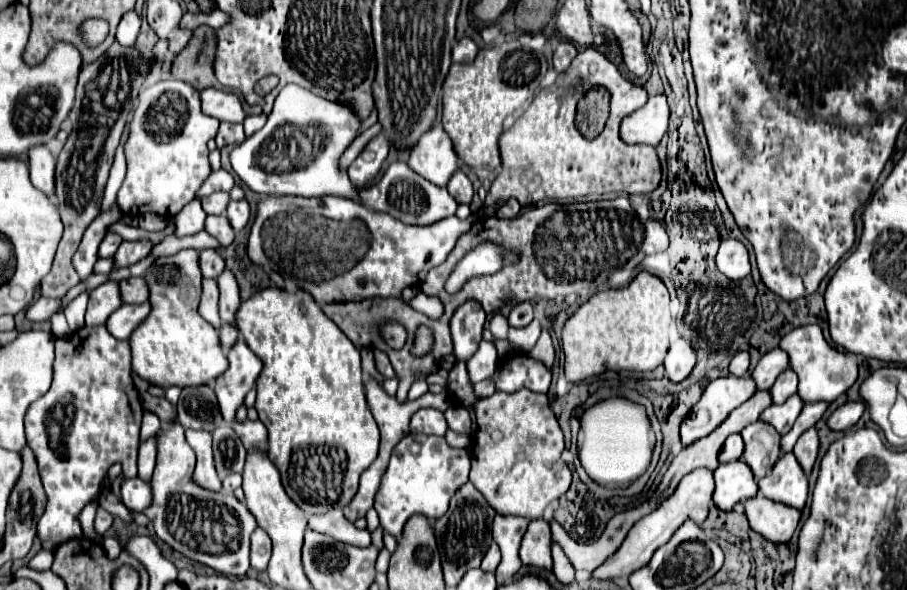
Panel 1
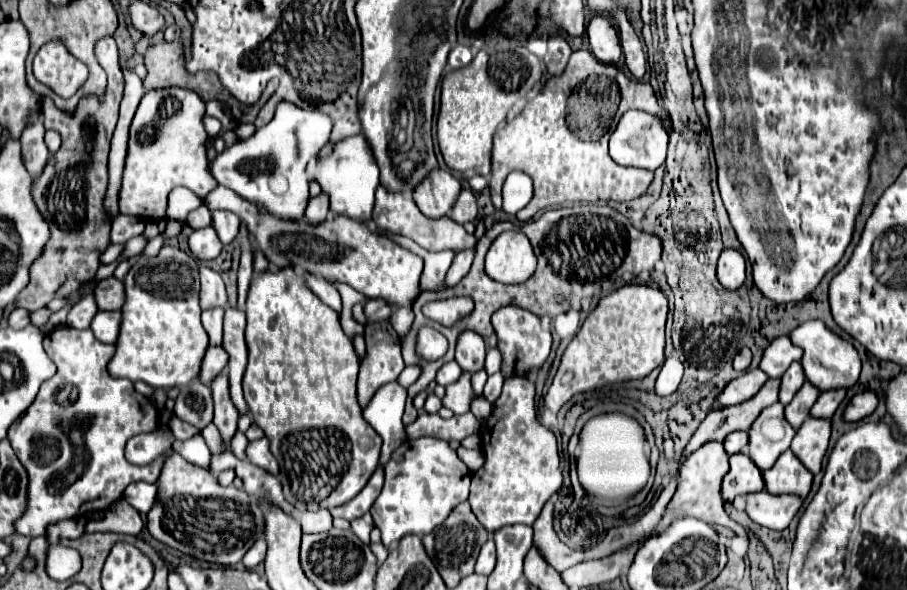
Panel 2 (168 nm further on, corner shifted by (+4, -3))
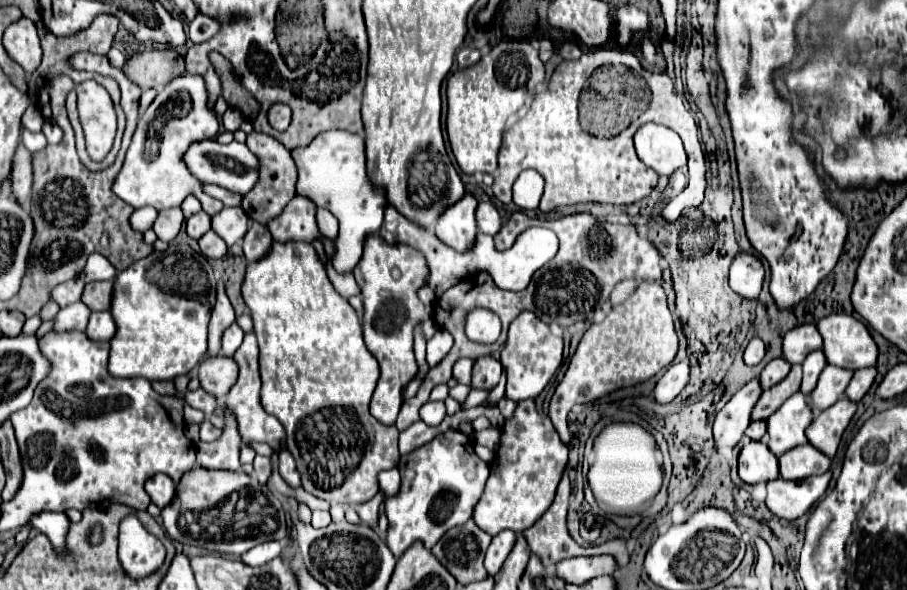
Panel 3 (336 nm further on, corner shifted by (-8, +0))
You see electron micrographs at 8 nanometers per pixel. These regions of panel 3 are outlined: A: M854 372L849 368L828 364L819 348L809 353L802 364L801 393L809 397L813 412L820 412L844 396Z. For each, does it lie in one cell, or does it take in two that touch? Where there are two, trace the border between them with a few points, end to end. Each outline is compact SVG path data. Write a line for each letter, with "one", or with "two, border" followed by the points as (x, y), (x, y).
A: two, border (828, 364), (821, 371), (809, 396)

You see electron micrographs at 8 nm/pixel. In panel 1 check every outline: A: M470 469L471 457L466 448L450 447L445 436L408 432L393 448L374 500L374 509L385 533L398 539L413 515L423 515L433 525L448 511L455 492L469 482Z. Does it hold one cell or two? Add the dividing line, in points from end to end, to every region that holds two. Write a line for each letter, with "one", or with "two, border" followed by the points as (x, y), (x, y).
A: one

